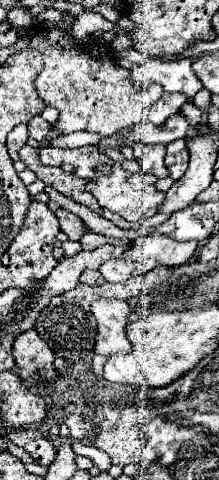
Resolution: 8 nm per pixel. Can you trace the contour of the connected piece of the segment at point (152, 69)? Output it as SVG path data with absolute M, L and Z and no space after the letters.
M148 58L146 62L130 68L130 80L138 88L150 88L152 84L160 84L166 92L184 92L188 98L192 98L202 88L200 80L192 70L192 58Z

